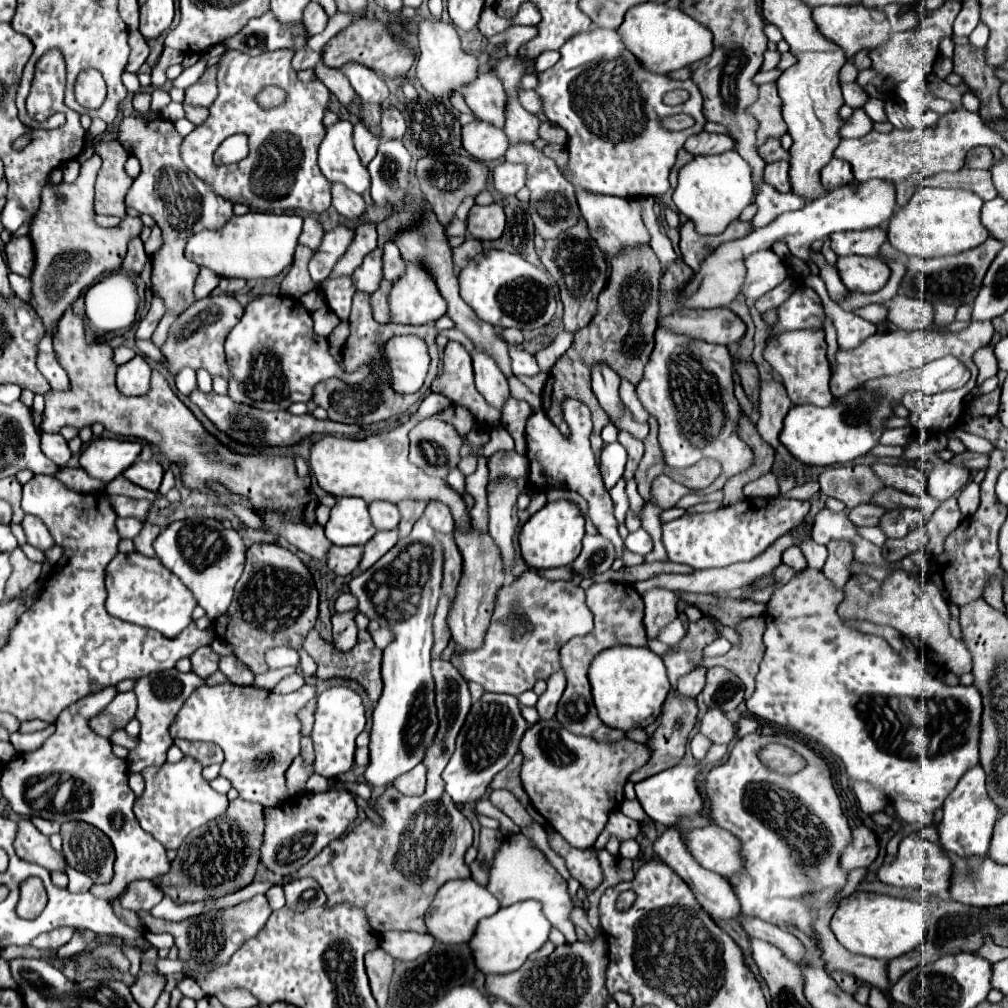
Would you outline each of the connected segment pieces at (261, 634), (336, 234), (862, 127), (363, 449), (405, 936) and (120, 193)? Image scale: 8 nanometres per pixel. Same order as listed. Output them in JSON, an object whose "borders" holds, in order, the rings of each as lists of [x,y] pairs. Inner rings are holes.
{"borders":[[[[254,544],[248,548],[248,562],[232,606],[214,624],[216,636],[236,646],[238,658],[252,672],[266,672],[266,650],[276,646],[300,648],[304,636],[318,620],[318,590],[310,570],[290,550],[278,544]]],[[[338,226],[324,234],[320,248],[314,252],[314,256],[310,258],[310,264],[308,264],[308,270],[310,270],[310,276],[314,282],[322,282],[324,278],[328,278],[332,274],[334,264],[344,256],[352,238],[354,238],[354,232],[344,226]]],[[[862,108],[854,110],[854,114],[842,124],[840,138],[860,138],[872,130],[872,120],[864,114]]],[[[404,424],[400,428],[394,428],[390,432],[374,434],[364,440],[350,440],[350,438],[334,438],[324,436],[318,440],[310,450],[310,466],[316,474],[316,482],[322,490],[326,490],[332,496],[358,496],[364,498],[368,504],[374,500],[386,500],[386,502],[400,502],[404,498],[436,498],[450,506],[456,530],[458,532],[470,532],[470,516],[468,508],[464,506],[464,498],[456,494],[446,480],[428,476],[424,470],[414,466],[408,460],[408,430],[410,424]]],[[[384,932],[380,938],[380,948],[396,960],[416,960],[418,956],[428,954],[432,946],[434,936],[420,932]]],[[[92,142],[92,146],[102,158],[102,168],[96,178],[96,214],[112,214],[124,218],[124,198],[132,186],[132,178],[124,170],[128,154],[120,142]]]]}

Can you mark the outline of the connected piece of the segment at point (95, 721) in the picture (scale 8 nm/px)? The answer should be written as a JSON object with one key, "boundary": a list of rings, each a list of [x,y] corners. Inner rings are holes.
{"boundary":[[[124,692],[116,694],[116,698],[96,718],[90,718],[88,724],[96,734],[110,738],[116,730],[122,730],[134,716],[136,716],[136,694]]]}

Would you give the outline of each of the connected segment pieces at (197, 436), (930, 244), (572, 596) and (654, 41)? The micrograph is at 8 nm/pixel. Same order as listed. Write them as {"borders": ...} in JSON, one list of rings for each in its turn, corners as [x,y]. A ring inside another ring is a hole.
{"borders":[[[[66,310],[62,314],[60,322],[58,322],[54,350],[58,354],[60,366],[68,372],[70,388],[66,392],[48,392],[46,394],[46,408],[44,408],[44,416],[42,416],[42,432],[58,432],[62,426],[84,428],[84,426],[92,426],[92,424],[100,422],[106,430],[110,430],[114,434],[136,436],[136,438],[148,440],[148,442],[156,444],[170,462],[176,462],[178,458],[186,460],[186,466],[180,468],[182,470],[182,482],[184,482],[186,488],[200,490],[200,492],[210,492],[204,486],[204,482],[206,480],[216,480],[216,482],[224,484],[230,492],[238,492],[238,494],[248,496],[250,502],[252,502],[252,506],[254,506],[254,510],[266,522],[266,526],[268,526],[268,530],[272,534],[284,536],[290,544],[294,544],[298,550],[306,552],[312,558],[318,558],[318,560],[324,558],[326,550],[332,544],[324,536],[324,528],[314,518],[314,510],[318,506],[318,498],[310,490],[310,476],[304,478],[304,480],[296,476],[296,468],[294,468],[294,460],[292,458],[282,458],[282,456],[268,456],[268,458],[264,458],[260,454],[254,454],[254,456],[232,454],[228,448],[224,448],[222,444],[218,444],[218,440],[214,440],[202,428],[202,424],[194,418],[194,414],[172,392],[172,388],[168,386],[168,382],[166,382],[166,378],[164,378],[162,372],[152,372],[150,392],[146,396],[128,398],[128,396],[120,394],[118,388],[116,388],[116,380],[114,380],[114,376],[116,376],[116,364],[112,362],[112,348],[108,346],[106,340],[88,342],[86,340],[86,330],[84,330],[84,320],[82,320],[82,316],[74,314],[72,310]]],[[[920,186],[910,202],[890,218],[888,242],[906,256],[940,258],[980,246],[990,234],[980,220],[982,200],[968,190],[944,190]]],[[[534,570],[524,572],[514,584],[502,586],[496,596],[496,608],[480,650],[454,654],[452,664],[470,682],[478,682],[486,692],[520,696],[532,690],[536,680],[548,680],[560,668],[558,644],[592,630],[592,612],[586,606],[584,588],[572,580],[550,582]]],[[[644,2],[638,6],[632,6],[618,28],[622,40],[626,42],[626,48],[648,66],[648,70],[656,74],[668,74],[672,70],[688,66],[688,62],[696,62],[706,58],[712,52],[712,32],[684,14],[678,8],[670,8],[666,4],[656,2]]]]}

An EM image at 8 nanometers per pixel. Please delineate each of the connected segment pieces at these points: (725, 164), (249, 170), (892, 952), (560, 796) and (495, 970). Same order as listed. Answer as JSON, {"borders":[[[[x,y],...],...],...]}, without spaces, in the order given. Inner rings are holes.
{"borders":[[[[728,150],[718,156],[694,156],[692,162],[680,170],[672,198],[676,210],[688,216],[700,234],[720,234],[754,200],[752,168],[736,150]]],[[[290,48],[260,56],[228,50],[218,64],[218,98],[210,106],[210,116],[182,142],[186,166],[232,204],[246,204],[250,210],[260,212],[300,208],[316,214],[328,210],[332,204],[330,186],[316,164],[318,146],[326,134],[322,116],[330,90],[322,82],[300,82],[290,64],[294,54]],[[270,84],[282,88],[286,98],[274,108],[262,108],[256,96]],[[232,134],[250,136],[250,156],[232,166],[216,166],[212,154]]],[[[854,892],[850,898],[840,902],[838,910],[830,920],[830,930],[834,932],[836,940],[854,954],[892,960],[912,952],[916,946],[922,944],[928,932],[928,922],[928,908],[916,900],[892,898],[870,892]]],[[[556,718],[538,720],[530,726],[522,736],[520,750],[524,754],[520,778],[532,806],[574,848],[594,846],[608,814],[624,800],[624,784],[628,782],[628,776],[650,758],[650,750],[644,744],[628,738],[618,742],[598,742],[588,736],[576,736]]],[[[524,900],[520,904],[512,904],[508,908],[500,908],[492,918],[484,918],[476,928],[476,934],[470,940],[472,952],[476,954],[476,964],[484,974],[506,974],[520,968],[526,958],[540,950],[548,940],[552,924],[542,912],[540,902]]]]}

